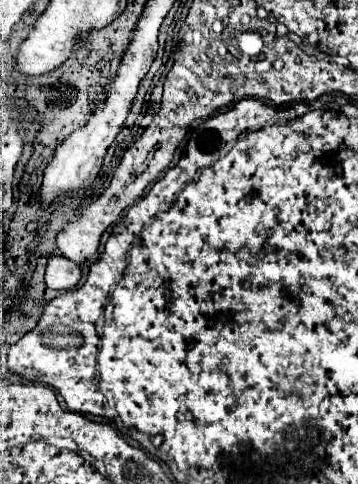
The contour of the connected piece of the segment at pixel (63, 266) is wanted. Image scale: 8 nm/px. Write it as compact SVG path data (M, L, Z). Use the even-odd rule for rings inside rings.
M51 255L47 261L47 271L45 271L45 283L51 289L57 291L69 291L73 289L81 279L81 267L69 261L67 257L61 255Z

